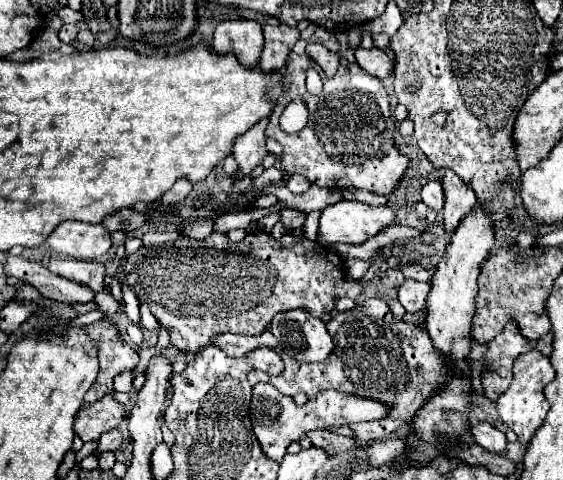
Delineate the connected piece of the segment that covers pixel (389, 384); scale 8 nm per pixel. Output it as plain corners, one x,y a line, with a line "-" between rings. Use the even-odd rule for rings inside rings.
366,299
352,311
338,313
330,323
326,323
326,327
334,339
334,351
332,355
328,355
328,359
320,363
300,363
288,357
269,330
256,337
224,333
218,335
216,347
220,347
226,355
232,357
242,357
248,351
261,346
274,349
282,355
286,371
278,377
268,375
268,383
284,395
296,395
296,391
304,391
308,399
312,399
324,389
336,389
362,397
368,395
372,399
388,403
392,407
392,413
388,417
372,423
350,425
356,433
356,439
364,443
386,439
392,431
410,425
418,409
428,401
428,397
432,397
444,383
448,383
452,373
456,373
456,369
452,369
452,365
446,361
446,355
442,355
440,349
432,345
428,333
424,333
422,329
418,331
412,323
396,319
388,309
386,301
382,299

